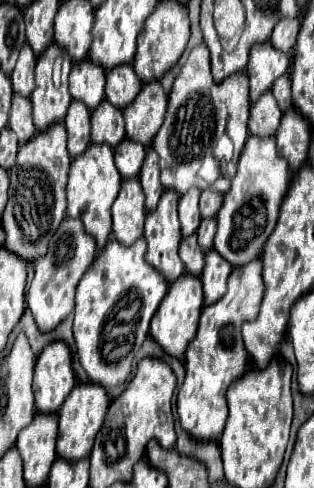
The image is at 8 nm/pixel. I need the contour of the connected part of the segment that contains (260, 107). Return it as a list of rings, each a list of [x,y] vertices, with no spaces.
[[[264,92],[256,104],[250,108],[250,120],[248,130],[256,136],[274,136],[278,124],[280,124],[282,112],[276,104],[276,98],[272,92]]]

